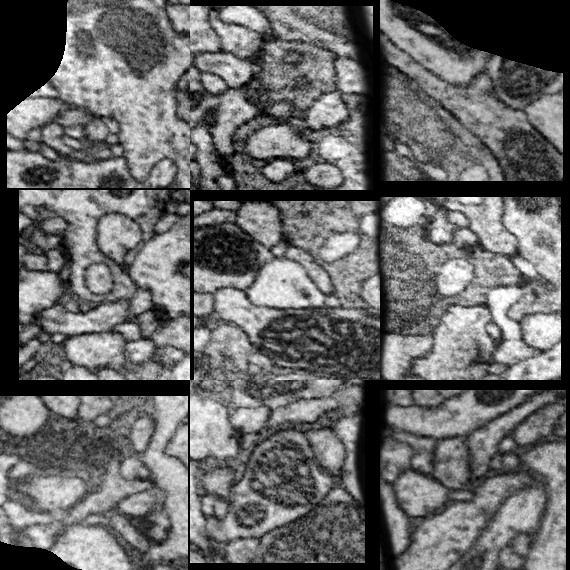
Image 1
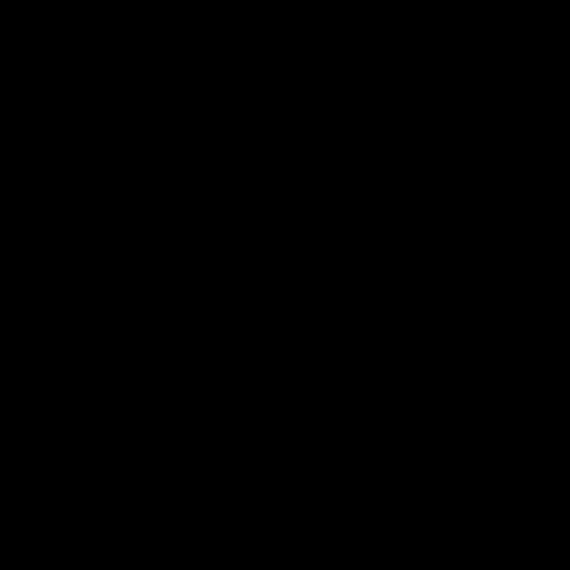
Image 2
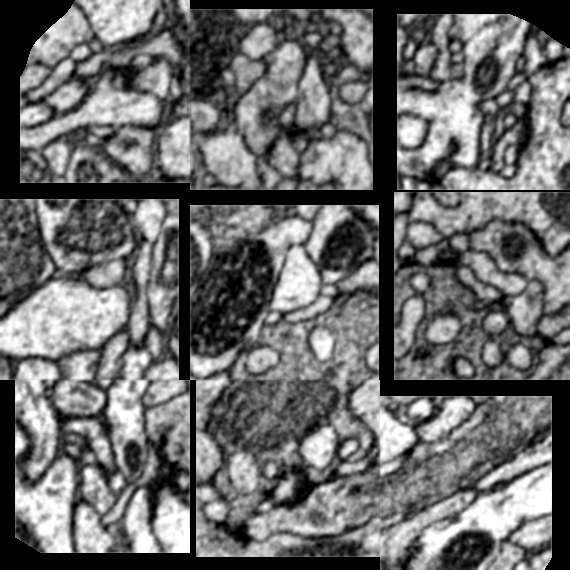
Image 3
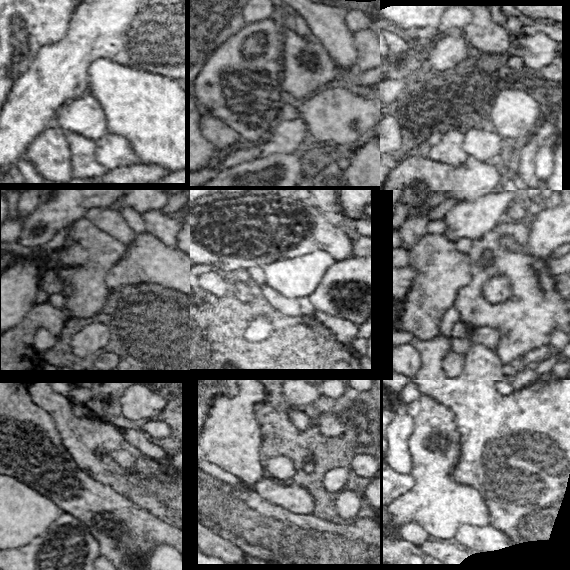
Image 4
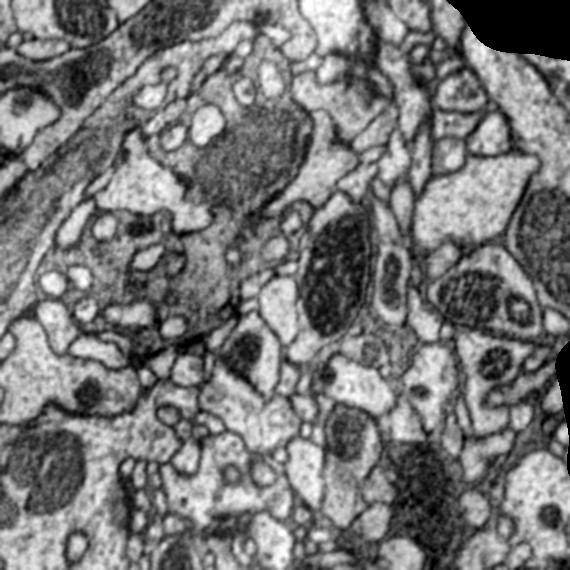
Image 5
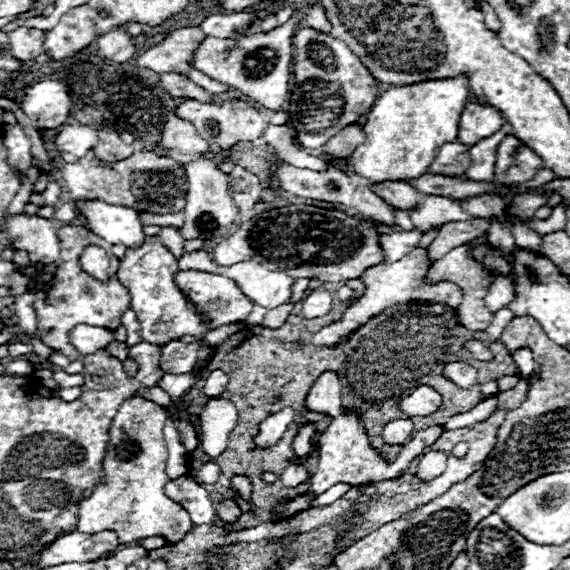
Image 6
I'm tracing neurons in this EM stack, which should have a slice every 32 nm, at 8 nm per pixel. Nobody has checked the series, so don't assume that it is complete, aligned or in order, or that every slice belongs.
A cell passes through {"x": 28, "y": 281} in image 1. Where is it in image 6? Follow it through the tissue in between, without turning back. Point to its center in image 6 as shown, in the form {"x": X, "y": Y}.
{"x": 39, "y": 239}

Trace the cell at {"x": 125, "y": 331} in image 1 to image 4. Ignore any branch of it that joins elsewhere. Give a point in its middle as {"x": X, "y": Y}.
{"x": 439, "y": 213}

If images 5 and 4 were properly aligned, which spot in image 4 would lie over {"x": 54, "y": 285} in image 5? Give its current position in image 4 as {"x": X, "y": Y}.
{"x": 350, "y": 503}

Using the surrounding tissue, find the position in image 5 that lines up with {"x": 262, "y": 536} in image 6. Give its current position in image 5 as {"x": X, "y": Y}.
{"x": 36, "y": 244}

